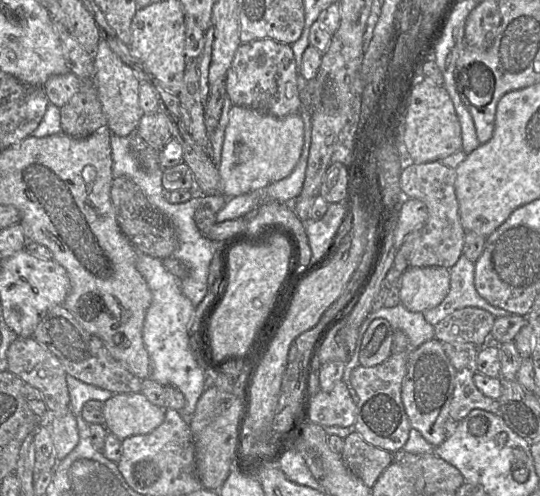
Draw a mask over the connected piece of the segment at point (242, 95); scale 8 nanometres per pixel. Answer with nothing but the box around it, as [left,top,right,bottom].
[226,38,301,117]

